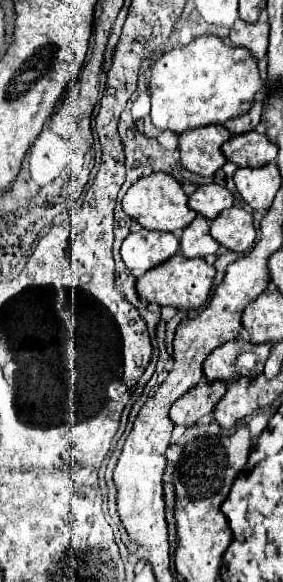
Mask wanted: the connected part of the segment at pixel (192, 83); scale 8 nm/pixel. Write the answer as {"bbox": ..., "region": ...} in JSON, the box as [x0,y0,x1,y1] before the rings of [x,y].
{"bbox":[149,36,265,134],"region":[[[201,36],[195,38],[189,46],[165,52],[151,68],[149,86],[151,86],[151,122],[159,130],[173,130],[177,134],[199,126],[225,124],[227,120],[237,118],[239,114],[247,114],[255,102],[255,96],[265,90],[265,82],[261,78],[255,58],[251,58],[251,52],[227,46],[219,36]]]}

